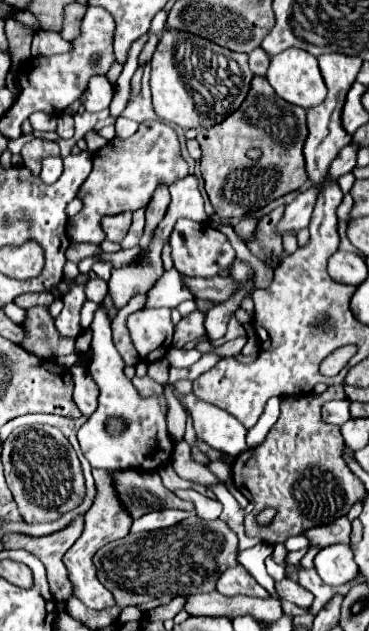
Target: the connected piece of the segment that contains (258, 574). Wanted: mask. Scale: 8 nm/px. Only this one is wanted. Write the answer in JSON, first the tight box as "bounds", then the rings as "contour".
{"bounds":[237,542,281,600],"contour":[[[259,542],[259,544],[253,546],[253,548],[239,550],[239,552],[237,552],[237,558],[239,558],[237,562],[239,562],[263,588],[267,588],[273,598],[281,600],[277,592],[275,592],[275,588],[273,588],[273,578],[267,574],[265,564],[263,564],[263,560],[265,560],[271,552],[273,552],[273,546],[269,546],[269,544],[265,544],[265,542]]]}

